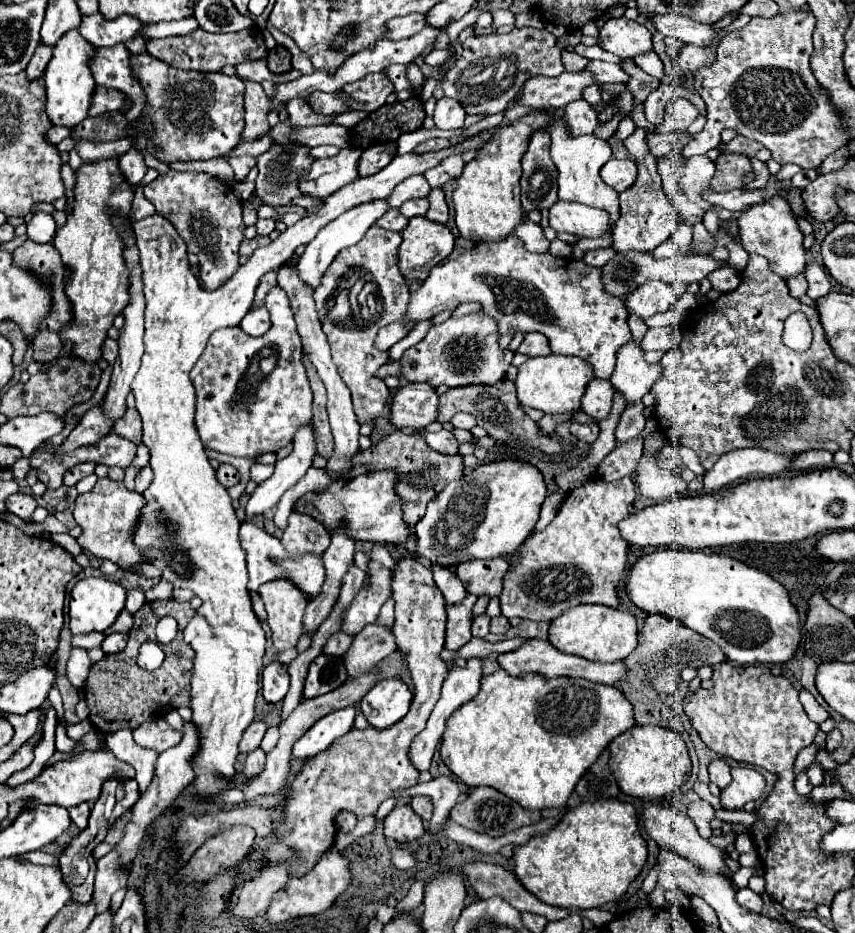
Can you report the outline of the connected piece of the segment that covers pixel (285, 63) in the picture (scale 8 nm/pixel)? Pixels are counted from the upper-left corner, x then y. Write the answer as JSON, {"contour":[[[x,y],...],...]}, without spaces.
{"contour":[[[277,46],[269,52],[267,64],[273,74],[285,74],[291,70],[291,54],[283,46]]]}

